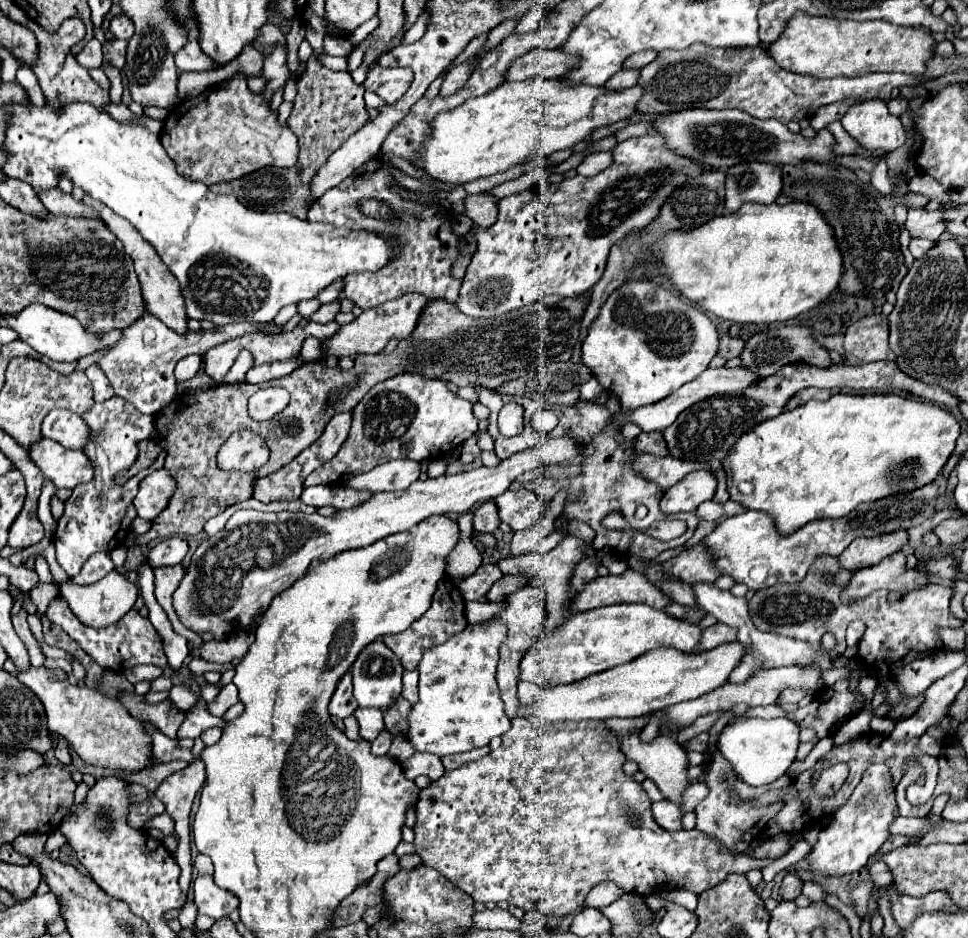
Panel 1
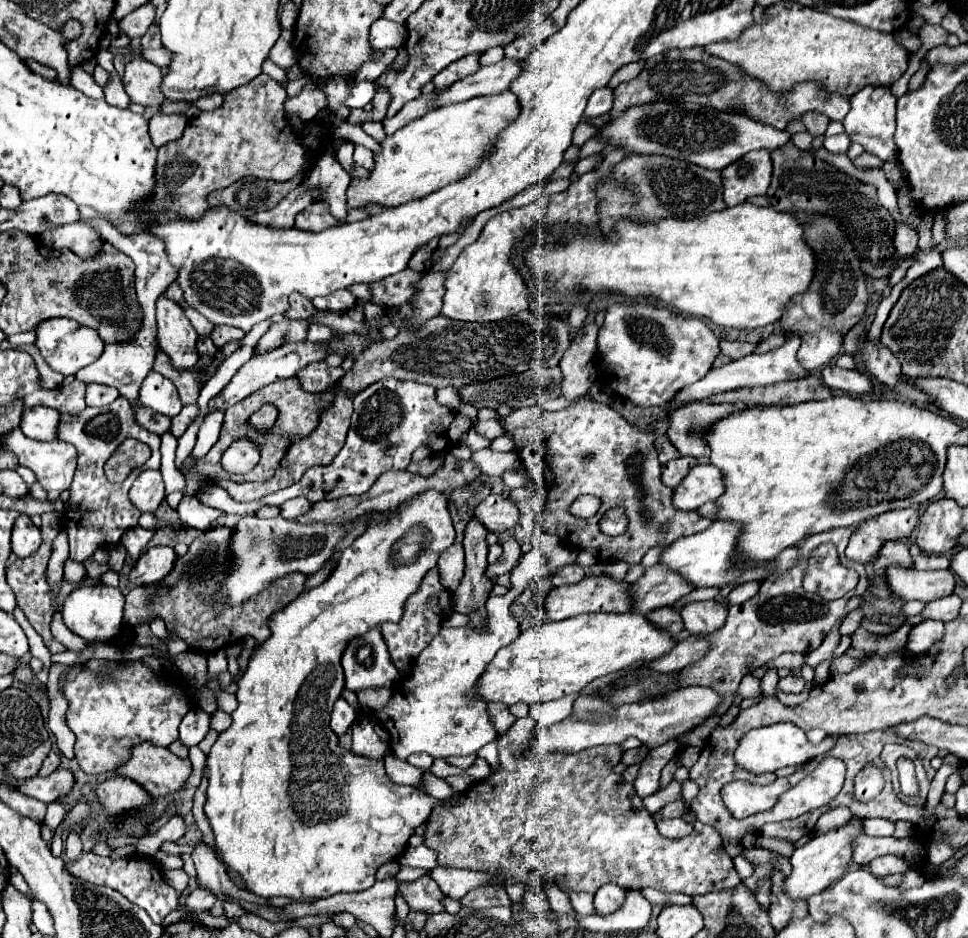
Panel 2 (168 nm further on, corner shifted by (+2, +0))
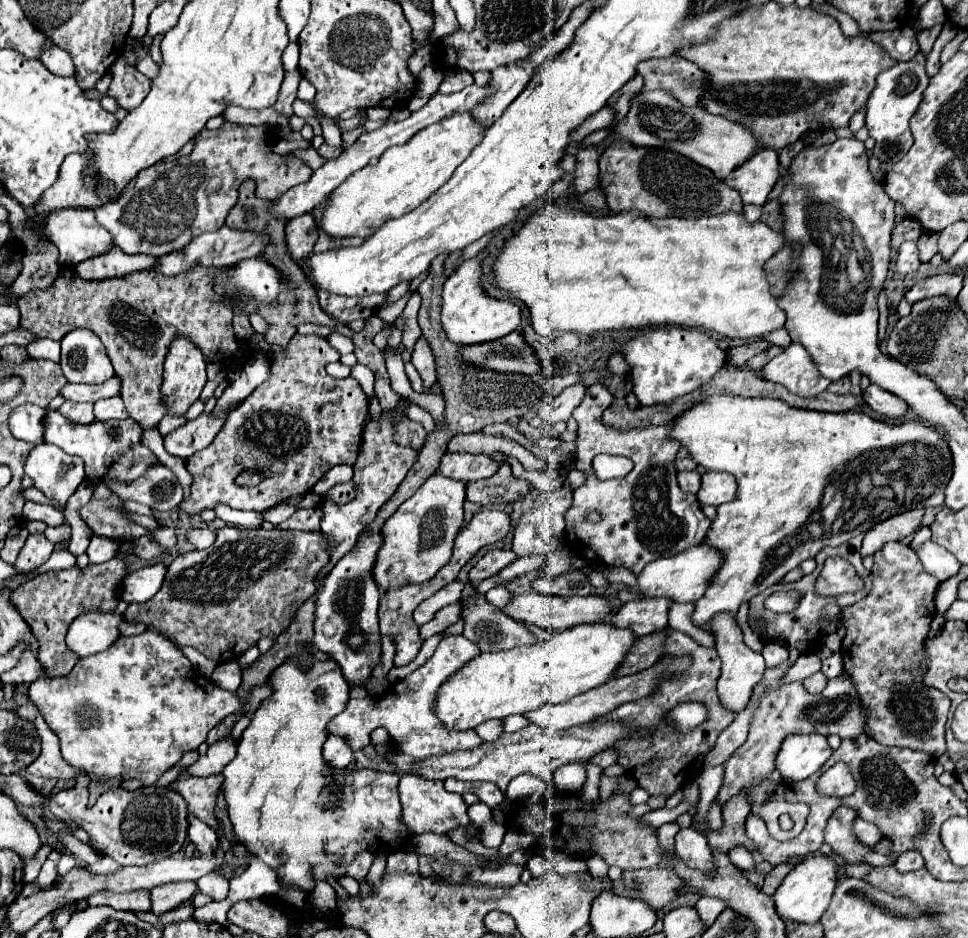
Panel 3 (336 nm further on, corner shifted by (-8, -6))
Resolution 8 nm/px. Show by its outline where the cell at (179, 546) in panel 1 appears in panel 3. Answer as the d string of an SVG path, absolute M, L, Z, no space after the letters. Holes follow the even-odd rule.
M151 564L141 570L131 572L123 580L121 598L127 602L147 602L153 594L159 592L165 574L167 574L165 564Z

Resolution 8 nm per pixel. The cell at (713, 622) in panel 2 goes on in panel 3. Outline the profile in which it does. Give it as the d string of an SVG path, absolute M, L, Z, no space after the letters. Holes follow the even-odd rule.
M719 612L709 624L707 628L711 630L711 634L715 636L715 648L721 656L721 676L717 682L717 692L721 698L721 704L733 712L741 712L749 698L751 698L751 690L753 686L763 678L765 672L765 662L763 656L753 652L745 642L743 642L743 632L735 620L735 616L731 612Z

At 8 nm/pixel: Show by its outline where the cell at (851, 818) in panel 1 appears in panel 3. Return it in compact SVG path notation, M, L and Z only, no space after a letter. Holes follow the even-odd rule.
M809 856L799 862L773 894L779 916L793 922L817 922L823 916L827 904L831 902L833 890L837 888L837 872L839 864L835 862L835 856Z

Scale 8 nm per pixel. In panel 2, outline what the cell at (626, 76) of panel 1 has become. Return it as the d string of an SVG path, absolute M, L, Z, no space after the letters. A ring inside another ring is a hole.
M605 86L591 94L589 106L585 108L585 118L597 118L597 116L609 114L611 108L613 108L613 90Z

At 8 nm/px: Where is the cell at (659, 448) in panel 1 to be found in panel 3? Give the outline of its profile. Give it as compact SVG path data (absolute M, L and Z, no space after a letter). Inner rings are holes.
M681 448L681 452L677 452L677 470L695 470L697 464L695 460L689 458L689 452L685 448Z

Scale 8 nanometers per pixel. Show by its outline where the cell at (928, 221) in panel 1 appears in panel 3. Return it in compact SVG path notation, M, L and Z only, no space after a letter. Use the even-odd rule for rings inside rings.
M907 240L901 244L899 248L899 256L895 262L895 270L901 274L915 274L919 268L921 260L919 260L919 250L917 250L917 242Z

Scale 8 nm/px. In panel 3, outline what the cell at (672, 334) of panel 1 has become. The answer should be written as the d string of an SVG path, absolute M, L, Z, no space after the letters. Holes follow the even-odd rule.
M643 328L623 344L623 358L629 364L633 394L641 406L671 404L675 398L691 394L695 388L707 384L727 364L727 354L717 340L695 328Z

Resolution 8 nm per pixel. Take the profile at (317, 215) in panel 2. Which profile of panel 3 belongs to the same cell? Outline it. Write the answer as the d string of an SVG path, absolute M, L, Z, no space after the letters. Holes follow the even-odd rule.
M307 214L307 216L297 216L295 220L291 220L285 226L285 238L287 238L287 248L289 248L291 258L295 262L305 258L319 238L317 224L315 224L313 216Z

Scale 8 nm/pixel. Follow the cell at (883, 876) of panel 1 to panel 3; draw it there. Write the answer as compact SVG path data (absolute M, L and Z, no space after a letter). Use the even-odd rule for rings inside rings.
M909 850L909 852L903 852L897 862L895 862L895 868L899 872L915 872L919 868L925 868L925 860L923 856L917 852L917 850Z

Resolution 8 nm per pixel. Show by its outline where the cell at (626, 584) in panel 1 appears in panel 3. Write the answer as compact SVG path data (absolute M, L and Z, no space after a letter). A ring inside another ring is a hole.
M531 590L529 594L521 594L511 598L511 602L507 604L507 608L503 610L507 616L511 616L513 620L519 622L529 622L529 624L537 624L545 630L553 630L553 632L561 632L567 628L573 628L577 624L587 624L587 622L599 622L605 616L611 614L611 602L603 596L547 596L541 592Z

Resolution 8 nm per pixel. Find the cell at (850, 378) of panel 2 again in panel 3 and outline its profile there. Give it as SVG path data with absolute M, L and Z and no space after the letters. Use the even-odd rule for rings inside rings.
M869 384L869 388L863 390L863 400L865 404L869 404L871 410L879 412L885 418L901 418L907 410L907 404L903 404L899 396L879 388L877 384Z

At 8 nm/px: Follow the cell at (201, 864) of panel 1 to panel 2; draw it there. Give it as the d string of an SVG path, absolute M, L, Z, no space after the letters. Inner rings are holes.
M160 850L154 855L154 859L160 863L161 867L166 869L183 868L183 861L179 855L167 855Z

